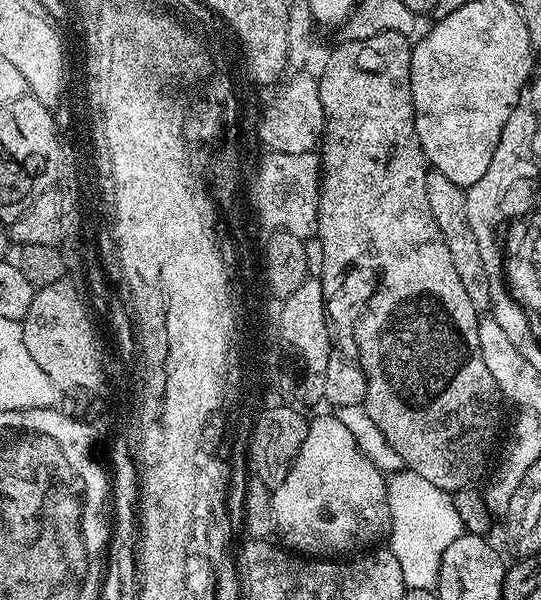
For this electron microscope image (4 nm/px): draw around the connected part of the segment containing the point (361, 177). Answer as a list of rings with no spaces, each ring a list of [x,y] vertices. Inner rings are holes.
[[[382,32],[378,36],[370,36],[370,40],[341,41],[341,46],[328,58],[324,71],[318,74],[321,104],[324,109],[324,130],[322,141],[318,146],[318,157],[322,167],[320,179],[320,203],[316,217],[315,237],[322,244],[322,270],[319,276],[324,289],[325,299],[332,300],[335,294],[341,294],[348,301],[348,306],[356,315],[352,318],[350,337],[356,341],[360,353],[360,363],[366,376],[366,400],[362,407],[363,413],[368,413],[370,421],[376,425],[378,433],[384,437],[384,442],[401,458],[407,469],[413,470],[418,476],[430,480],[434,488],[446,491],[461,490],[475,483],[475,478],[488,466],[488,453],[492,450],[492,441],[496,438],[496,425],[500,422],[500,402],[502,395],[495,380],[487,371],[482,360],[482,350],[479,347],[479,324],[476,305],[466,296],[466,288],[459,278],[450,252],[446,248],[446,240],[442,240],[442,232],[438,232],[438,224],[434,224],[434,212],[430,212],[430,199],[426,197],[426,176],[429,165],[420,146],[416,131],[416,109],[412,103],[410,92],[410,60],[412,59],[413,43],[409,35],[398,32]]]

